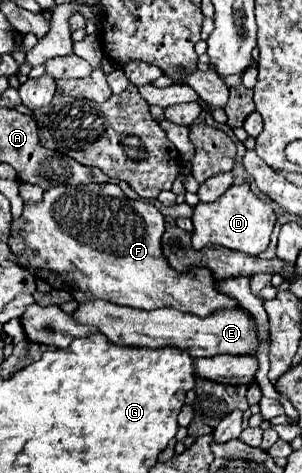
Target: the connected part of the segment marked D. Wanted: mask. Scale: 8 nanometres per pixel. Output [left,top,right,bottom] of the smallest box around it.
[192,184,276,256]

